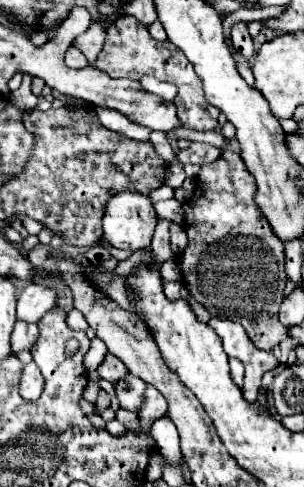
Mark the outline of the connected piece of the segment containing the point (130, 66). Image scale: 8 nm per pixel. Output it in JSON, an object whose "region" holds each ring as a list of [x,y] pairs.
{"region":[[[122,16],[106,30],[106,44],[94,64],[96,64],[96,68],[110,74],[112,78],[140,80],[142,76],[154,76],[158,80],[172,82],[178,86],[178,96],[176,96],[174,104],[178,108],[178,116],[180,116],[184,128],[214,130],[218,126],[218,117],[221,112],[206,101],[200,78],[196,76],[196,72],[194,72],[192,64],[186,60],[186,56],[168,40],[166,42],[152,40],[152,36],[148,34],[148,28],[144,24],[140,24],[136,18]]]}

